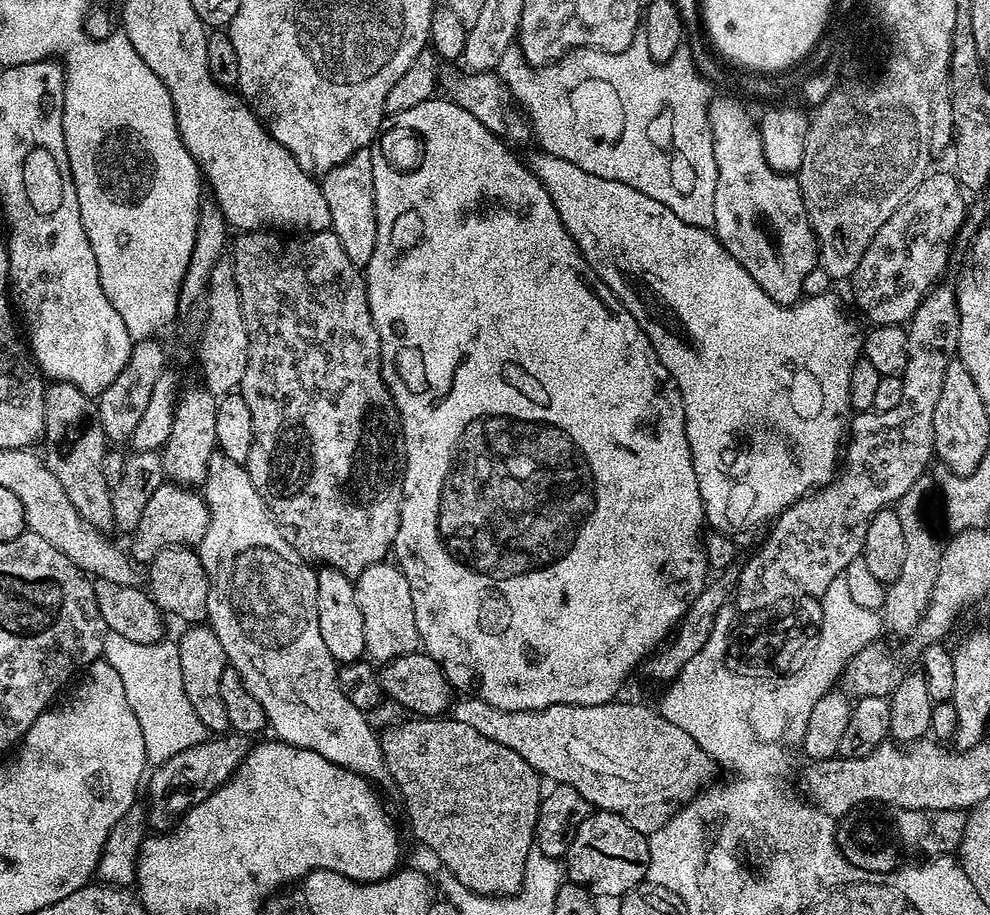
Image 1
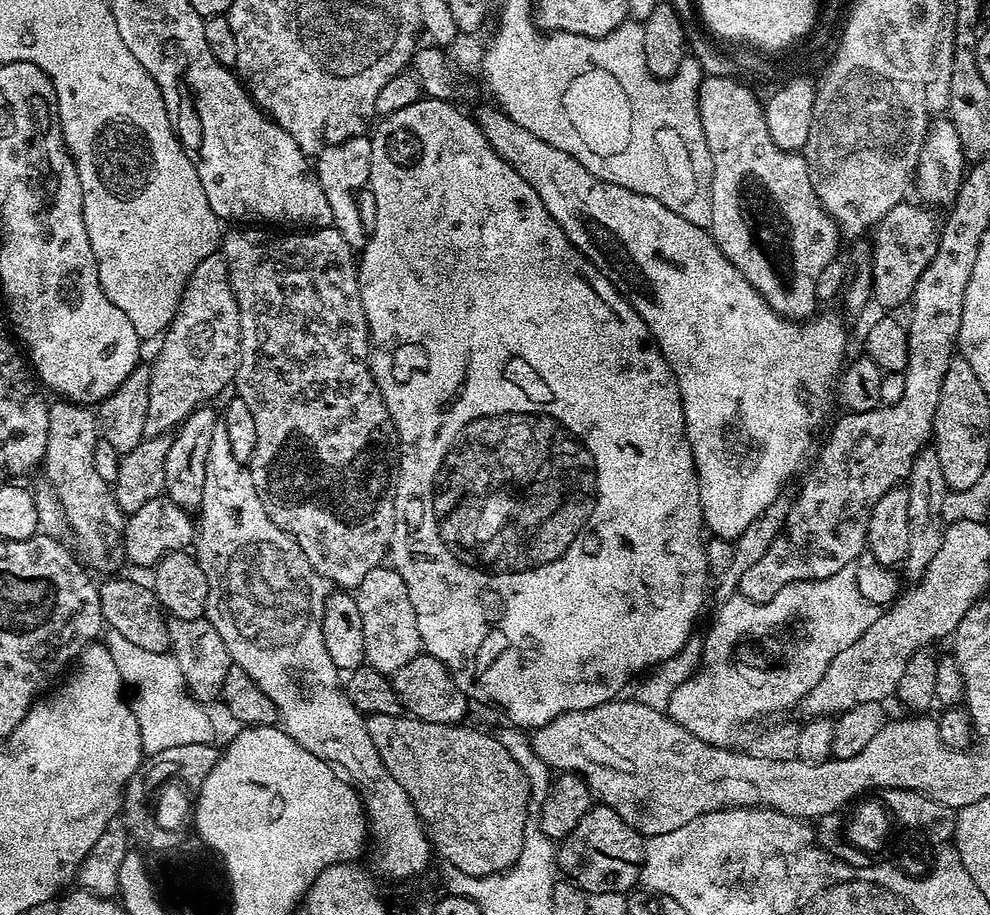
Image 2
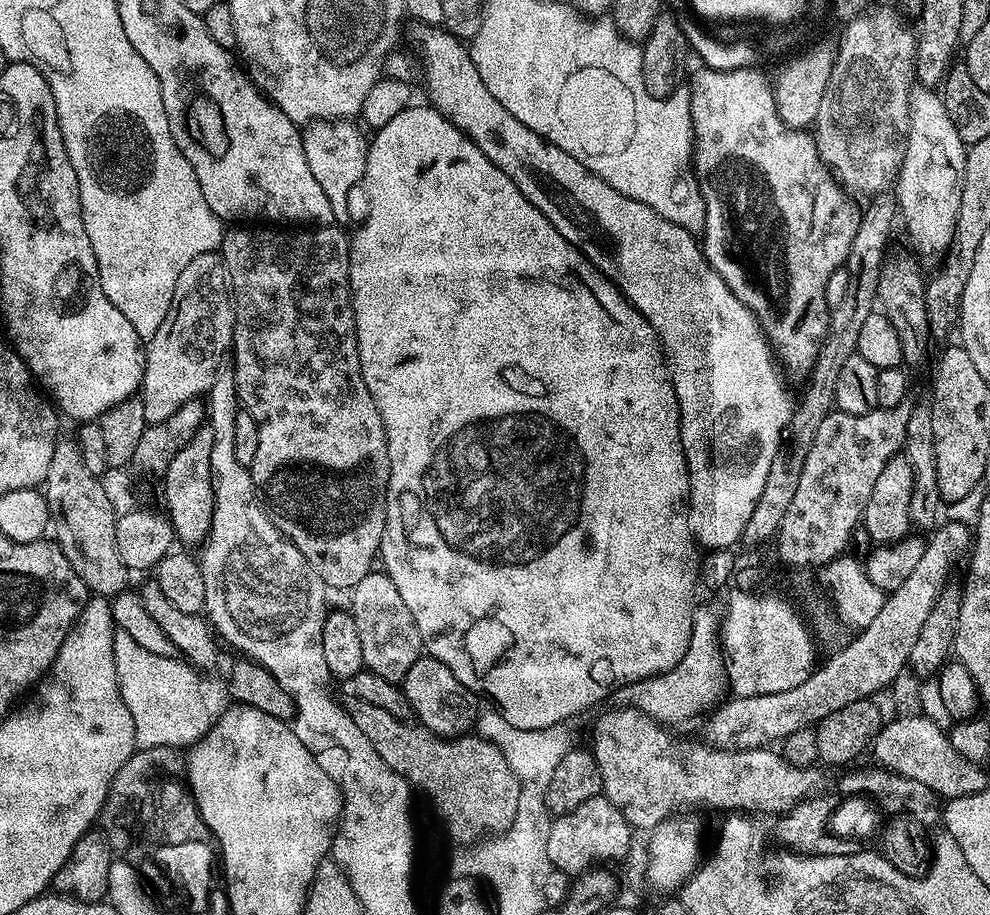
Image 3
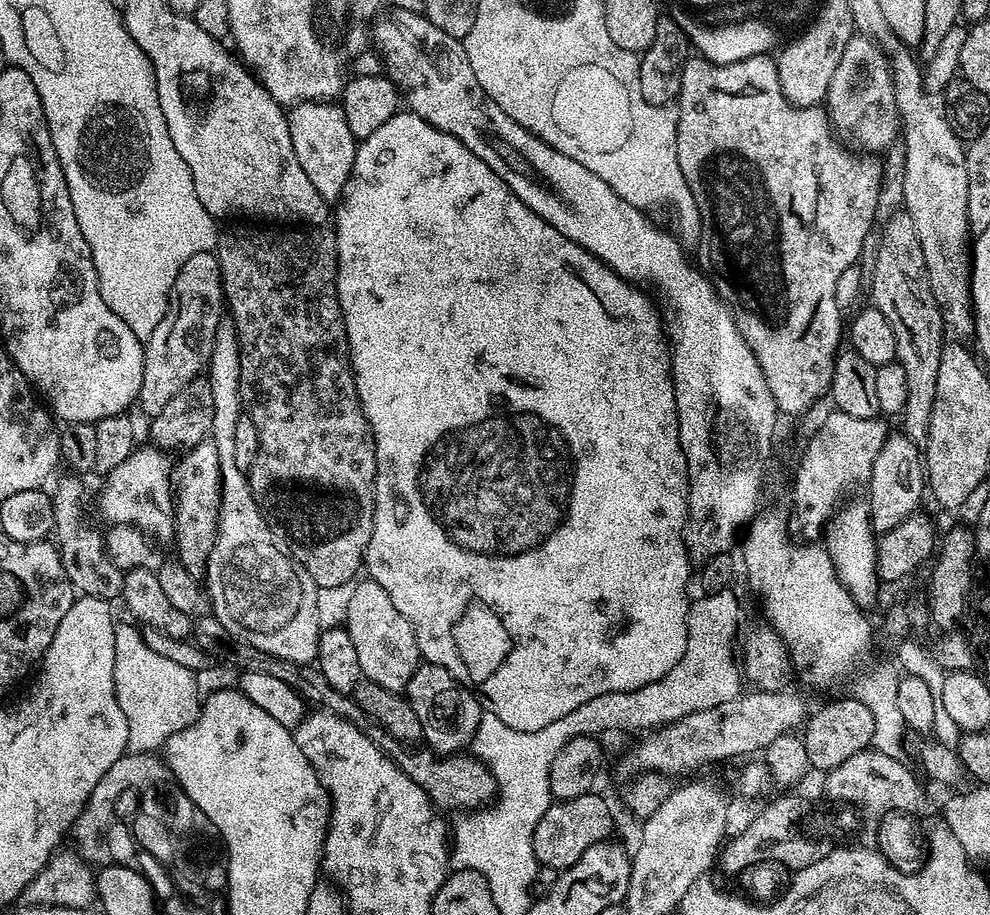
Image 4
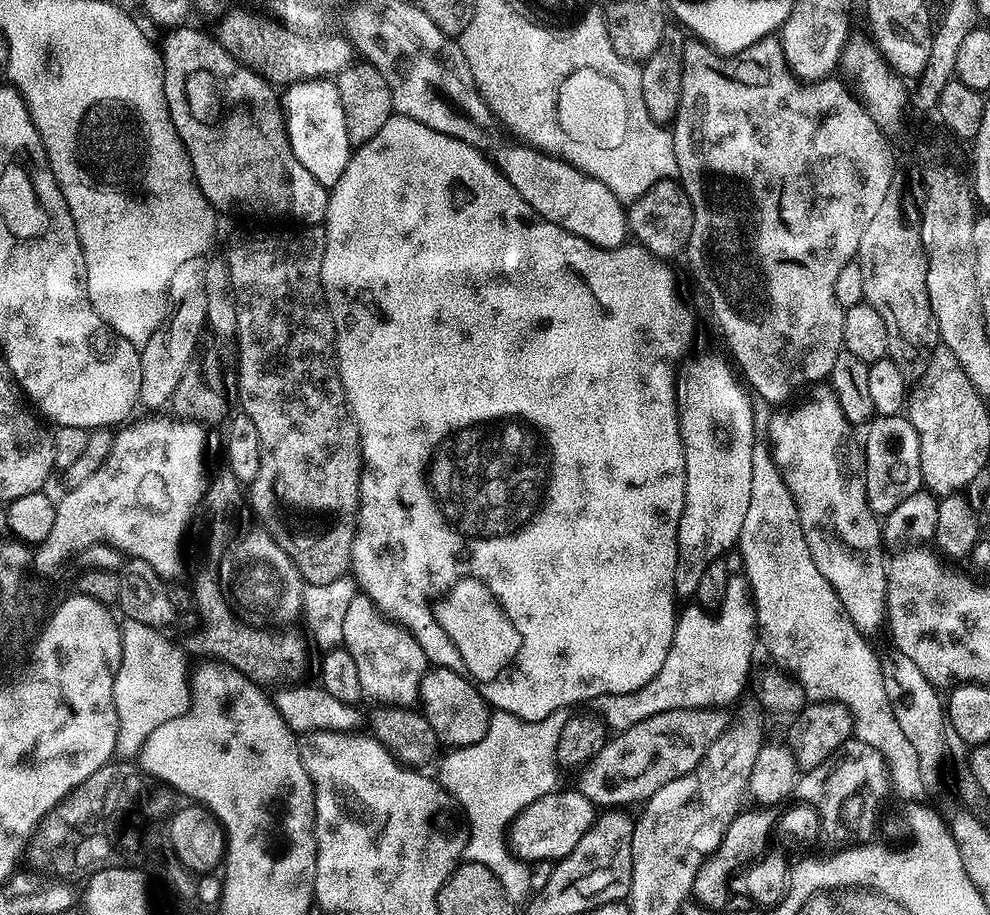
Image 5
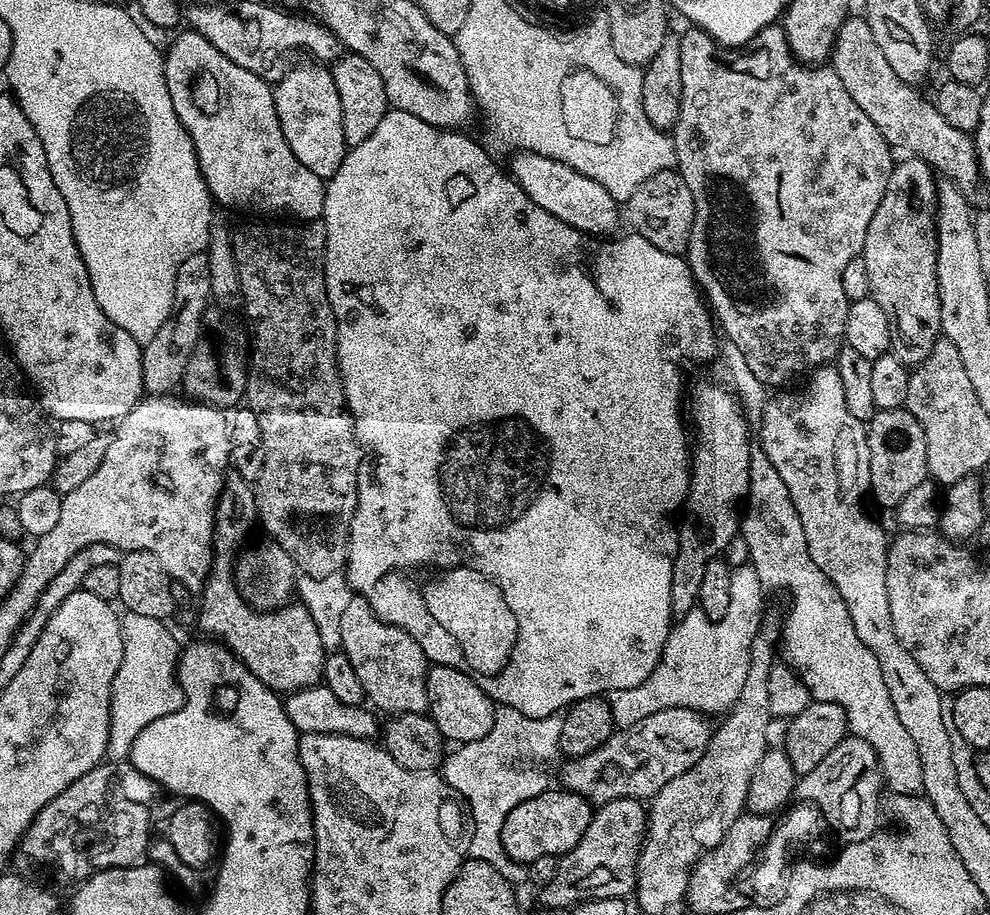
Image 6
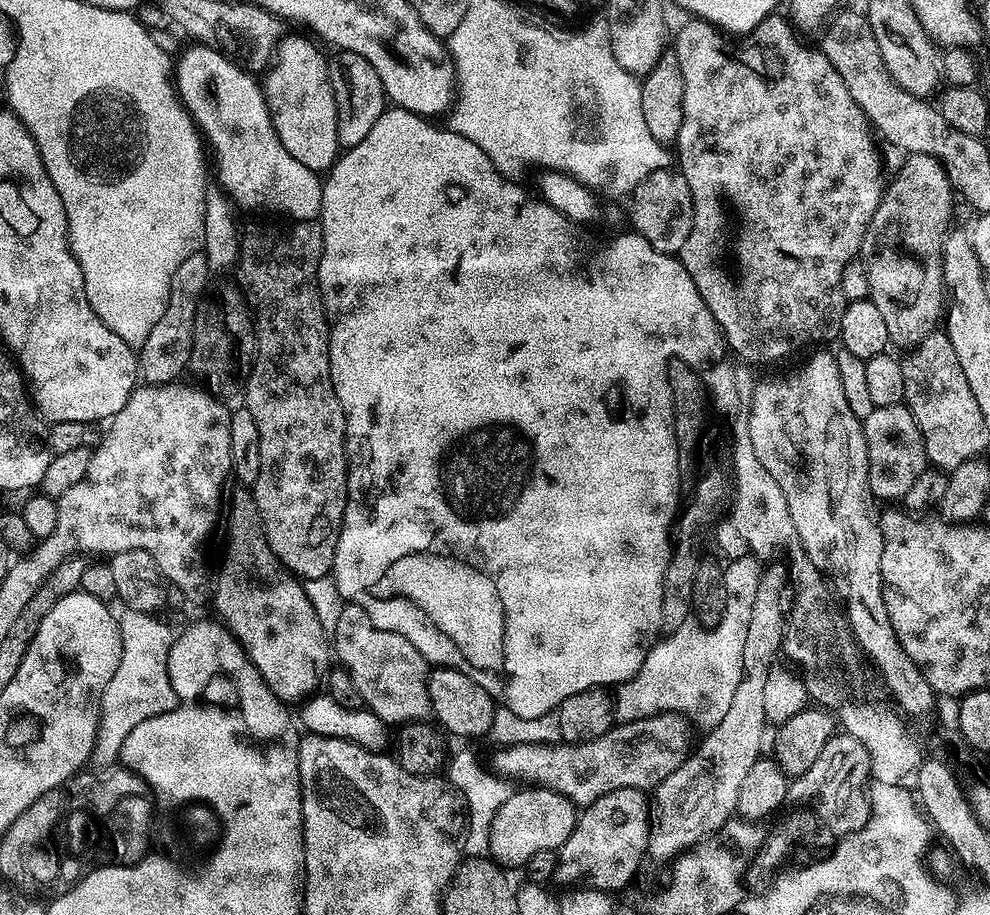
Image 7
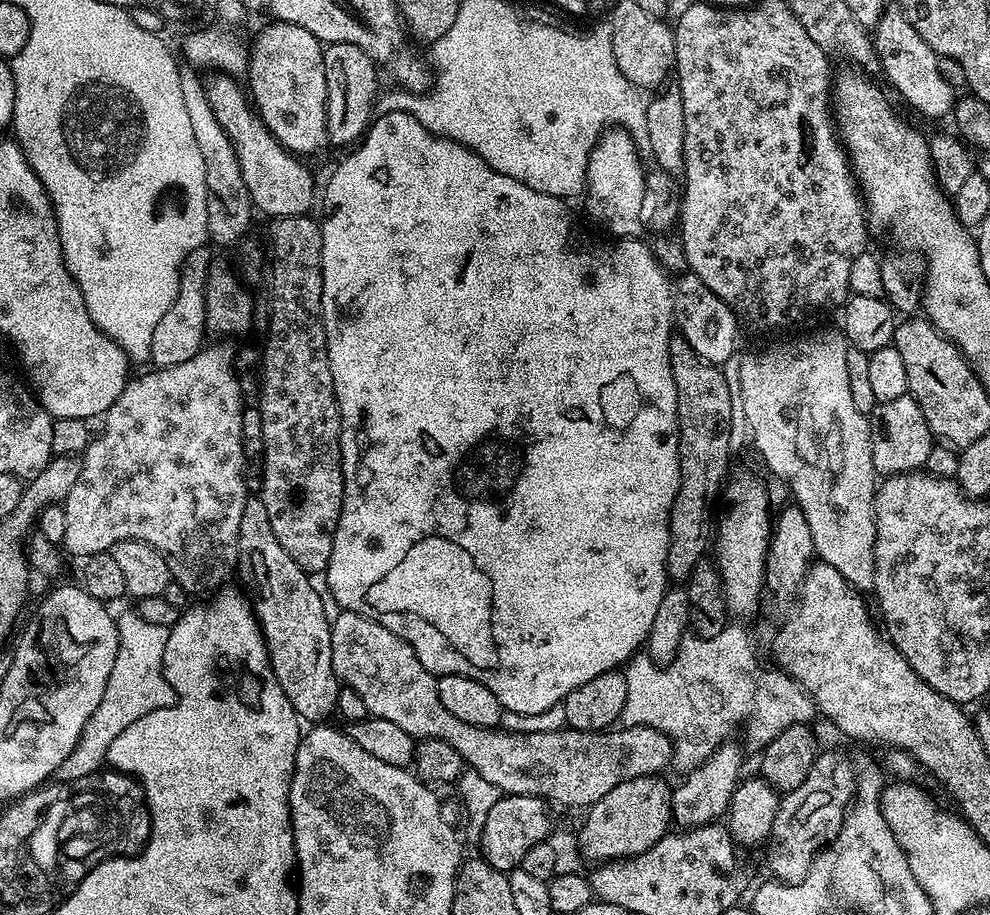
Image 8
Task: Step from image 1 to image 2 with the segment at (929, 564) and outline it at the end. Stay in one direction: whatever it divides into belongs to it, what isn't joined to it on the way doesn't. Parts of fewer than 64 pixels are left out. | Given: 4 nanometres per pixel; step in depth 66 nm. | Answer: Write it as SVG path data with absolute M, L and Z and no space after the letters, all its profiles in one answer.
M925 446L914 458L914 462L908 471L906 481L908 490L908 509L906 518L908 519L908 553L902 565L912 578L919 578L924 573L930 558L940 545L940 534L942 525L945 523L943 503L950 495L950 489L946 478L942 478L942 462L938 462L938 454L935 447Z

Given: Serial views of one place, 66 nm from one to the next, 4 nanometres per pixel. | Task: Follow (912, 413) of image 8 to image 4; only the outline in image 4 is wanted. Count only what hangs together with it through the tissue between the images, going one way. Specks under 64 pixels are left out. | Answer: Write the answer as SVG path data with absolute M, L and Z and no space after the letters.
M903 434L889 435L874 460L874 470L866 485L866 503L872 518L872 531L883 534L894 530L898 522L913 515L920 504L920 495L926 492L926 464L922 459L921 445Z

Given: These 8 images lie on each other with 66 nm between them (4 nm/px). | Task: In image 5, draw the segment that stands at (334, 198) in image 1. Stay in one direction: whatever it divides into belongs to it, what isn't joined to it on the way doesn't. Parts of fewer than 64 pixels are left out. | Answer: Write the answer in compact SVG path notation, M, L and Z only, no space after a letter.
M335 79L297 80L287 85L282 92L282 107L294 158L314 174L321 186L331 190L342 178L342 170L346 170L354 151L350 134L346 134L346 114L342 110L342 98L338 98Z

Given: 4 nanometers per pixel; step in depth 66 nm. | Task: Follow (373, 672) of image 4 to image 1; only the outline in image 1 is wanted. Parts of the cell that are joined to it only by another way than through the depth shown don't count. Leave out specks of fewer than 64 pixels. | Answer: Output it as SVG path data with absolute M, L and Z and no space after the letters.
M392 562L366 566L354 583L358 606L362 610L362 630L366 630L364 651L367 659L387 662L417 651L420 635L414 622L414 598L410 598L410 582L406 582L399 567Z

